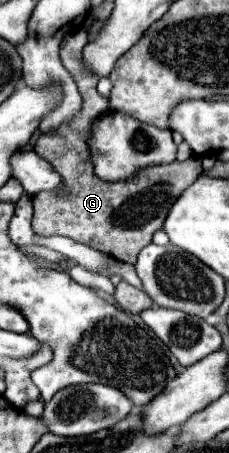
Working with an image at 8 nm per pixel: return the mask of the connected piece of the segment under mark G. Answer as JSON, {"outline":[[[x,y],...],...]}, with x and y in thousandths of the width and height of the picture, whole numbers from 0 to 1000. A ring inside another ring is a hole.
{"outline":[[[367,62],[279,79],[262,102],[262,128],[279,150],[323,168],[349,212],[358,238],[297,269],[253,278],[236,291],[175,296],[157,309],[148,336],[210,353],[227,371],[271,389],[271,424],[166,424],[148,446],[148,481],[140,508],[175,521],[297,521],[332,534],[358,534],[410,552],[437,552],[524,578],[585,583],[603,556],[664,534],[664,517],[707,503],[716,477],[734,459],[786,433],[821,406],[838,406],[882,384],[882,362],[865,344],[830,344],[803,358],[751,362],[672,362],[603,375],[568,397],[472,402],[437,397],[410,384],[410,362],[393,349],[393,300],[402,300],[402,265],[437,256],[437,247],[472,243],[472,216],[445,216],[419,203],[428,168],[393,163],[358,141],[358,106],[384,93],[384,71]]]}

